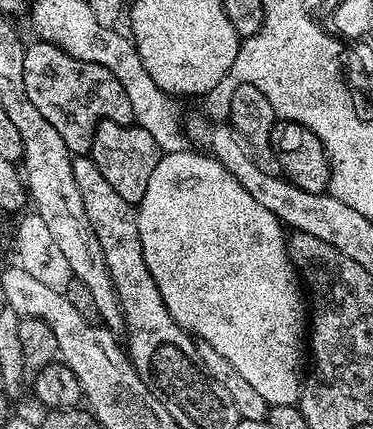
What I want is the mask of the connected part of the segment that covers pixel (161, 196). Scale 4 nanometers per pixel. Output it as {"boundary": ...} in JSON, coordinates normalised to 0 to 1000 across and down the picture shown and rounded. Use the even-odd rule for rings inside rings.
{"boundary":[[[450,352],[432,364],[424,389],[413,389],[413,408],[402,408],[402,436],[391,436],[391,455],[375,466],[365,508],[370,510],[370,538],[381,548],[381,580],[391,594],[391,613],[402,622],[402,636],[413,641],[413,655],[424,660],[424,674],[434,678],[434,692],[461,744],[480,758],[523,781],[539,797],[568,804],[587,823],[606,828],[617,846],[713,930],[721,946],[794,944],[804,930],[810,890],[799,883],[804,860],[804,709],[788,678],[783,634],[775,634],[777,604],[764,597],[756,566],[756,538],[764,527],[756,517],[702,478],[649,427],[630,415],[614,396],[555,354],[483,357],[485,352]]]}

